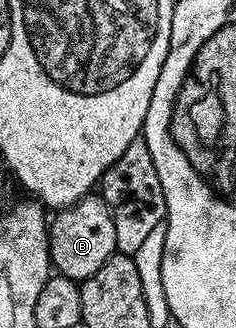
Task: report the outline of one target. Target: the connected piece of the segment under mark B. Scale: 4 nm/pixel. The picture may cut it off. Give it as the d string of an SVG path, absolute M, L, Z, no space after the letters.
M101 196L81 197L75 205L68 205L49 222L50 260L61 276L79 283L91 277L116 252L116 227L113 215Z

